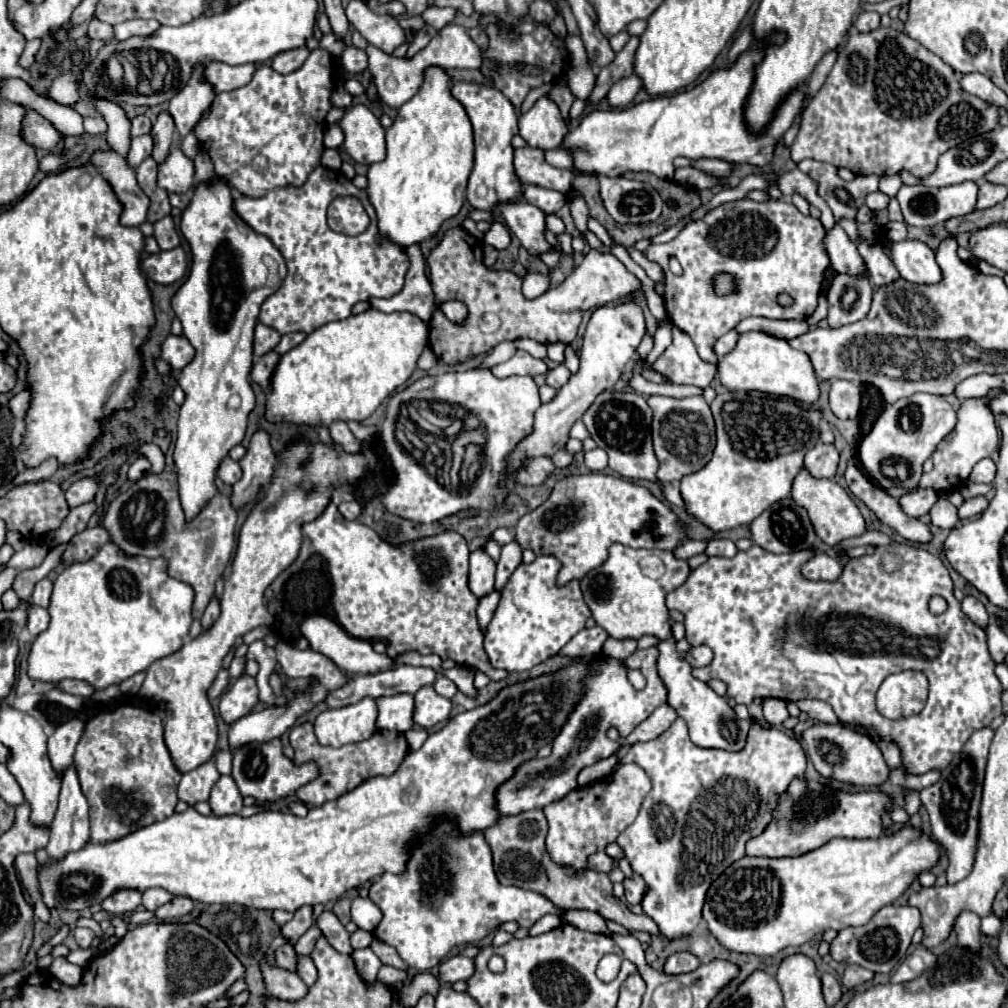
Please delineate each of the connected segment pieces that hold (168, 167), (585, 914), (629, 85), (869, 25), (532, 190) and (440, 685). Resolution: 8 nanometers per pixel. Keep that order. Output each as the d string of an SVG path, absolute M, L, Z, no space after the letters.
M173 147L167 161L159 165L159 187L167 193L187 193L193 187L195 165L189 157L183 155L181 149Z
M571 909L571 911L565 911L563 913L563 921L569 923L569 925L575 925L579 929L587 929L591 933L603 933L603 935L609 935L611 931L607 929L603 917L599 913L593 913L593 911L585 911L585 909Z
M635 75L619 79L619 81L609 89L609 93L607 93L607 103L609 103L611 107L615 107L615 109L627 107L627 105L635 99L635 95L639 93L641 85L643 85L643 83L641 83L639 77L635 77Z
M861 11L857 21L855 21L855 29L857 31L873 31L879 27L879 13L875 11Z
M525 185L523 187L523 199L529 201L531 205L539 207L547 215L557 213L565 205L563 193L555 193L551 189L539 189L537 185Z
M439 675L439 677L437 677L437 681L433 683L433 689L435 689L439 695L447 697L447 699L451 699L451 697L457 693L455 683L453 683L453 681L449 681L449 679L447 679L447 677L443 677L443 675Z

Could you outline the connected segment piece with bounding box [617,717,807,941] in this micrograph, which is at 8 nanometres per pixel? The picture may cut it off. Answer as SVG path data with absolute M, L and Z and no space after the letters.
M677 717L673 725L657 739L631 745L627 755L617 763L637 763L653 783L637 819L623 833L619 833L617 845L623 849L633 871L645 879L647 891L641 907L643 913L657 923L665 941L687 937L695 931L695 927L701 923L701 909L709 885L731 863L745 855L745 843L751 837L757 837L769 825L777 795L787 789L793 777L803 777L807 767L801 745L779 729L751 725L743 753L727 753L723 749L699 749L693 745L687 733L687 723L681 717Z

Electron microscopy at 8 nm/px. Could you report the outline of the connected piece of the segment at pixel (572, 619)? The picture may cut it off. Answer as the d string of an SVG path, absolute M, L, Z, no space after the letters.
M537 557L531 565L519 565L509 577L507 587L499 599L499 607L487 627L485 653L495 669L527 671L545 659L553 657L561 647L577 635L591 617L583 601L579 581L565 587L555 585L559 561L555 557Z

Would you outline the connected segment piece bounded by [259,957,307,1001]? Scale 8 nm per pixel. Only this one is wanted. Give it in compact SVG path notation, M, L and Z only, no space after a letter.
M267 957L261 959L259 967L261 967L261 975L263 975L269 995L285 999L285 1001L297 1001L299 997L305 997L307 985L303 981L299 981L297 973L271 965L267 961Z

